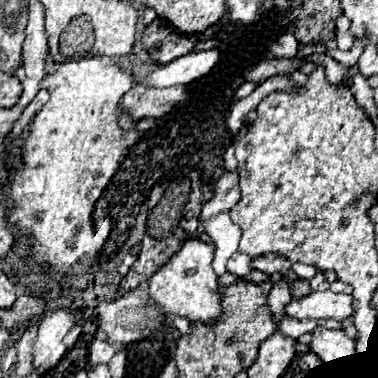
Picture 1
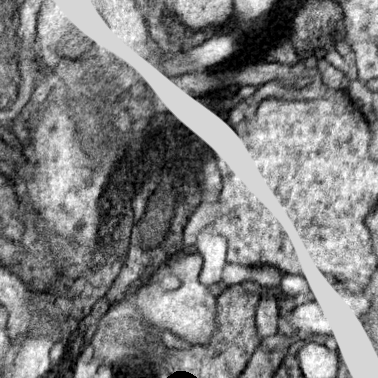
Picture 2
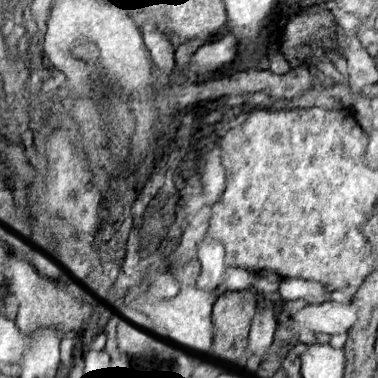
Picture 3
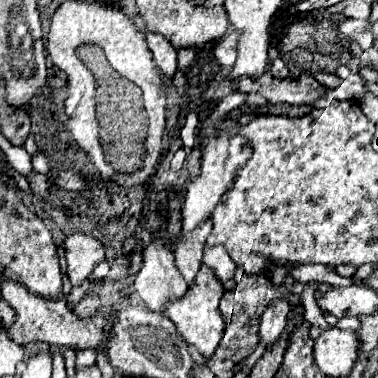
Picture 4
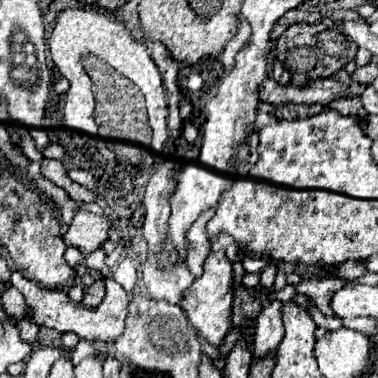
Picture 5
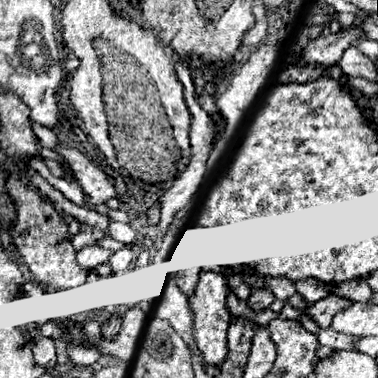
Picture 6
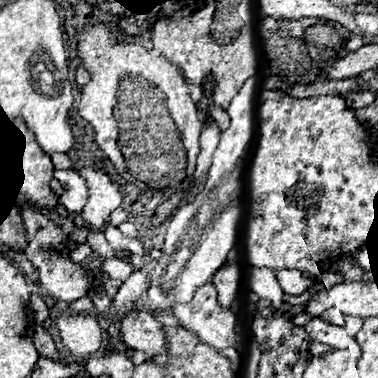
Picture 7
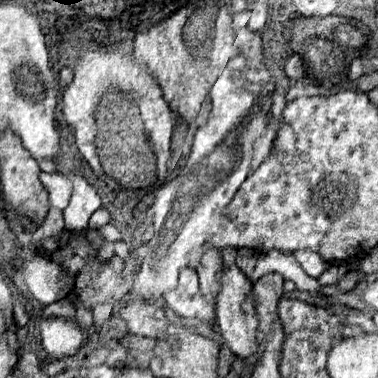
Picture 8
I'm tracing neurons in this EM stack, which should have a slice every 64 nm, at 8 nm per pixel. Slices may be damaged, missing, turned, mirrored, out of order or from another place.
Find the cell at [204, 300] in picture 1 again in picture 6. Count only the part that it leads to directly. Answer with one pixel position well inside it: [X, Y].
[211, 318]

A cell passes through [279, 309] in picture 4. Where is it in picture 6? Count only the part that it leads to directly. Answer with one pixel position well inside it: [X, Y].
[263, 350]

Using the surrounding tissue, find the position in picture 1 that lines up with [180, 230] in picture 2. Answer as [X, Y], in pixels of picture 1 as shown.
[194, 217]

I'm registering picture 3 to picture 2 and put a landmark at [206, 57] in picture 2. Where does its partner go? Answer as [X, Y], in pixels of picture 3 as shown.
[197, 66]

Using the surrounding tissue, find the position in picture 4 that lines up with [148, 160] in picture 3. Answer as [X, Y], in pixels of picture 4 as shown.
[154, 156]

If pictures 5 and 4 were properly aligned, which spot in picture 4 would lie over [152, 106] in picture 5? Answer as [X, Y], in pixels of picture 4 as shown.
[151, 101]

